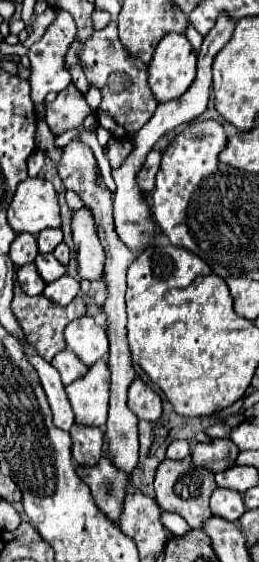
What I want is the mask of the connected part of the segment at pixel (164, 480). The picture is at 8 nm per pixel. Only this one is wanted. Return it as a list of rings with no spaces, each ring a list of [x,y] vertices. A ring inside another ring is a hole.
[[[185,457],[181,461],[173,461],[173,459],[165,459],[159,467],[157,467],[157,475],[155,475],[155,499],[159,503],[159,507],[163,511],[173,511],[179,513],[193,529],[201,527],[201,523],[211,517],[209,511],[209,497],[215,489],[215,477],[213,473],[209,473],[207,469],[197,467],[197,473],[193,469],[191,457]],[[177,483],[179,483],[179,495],[177,495]]]

